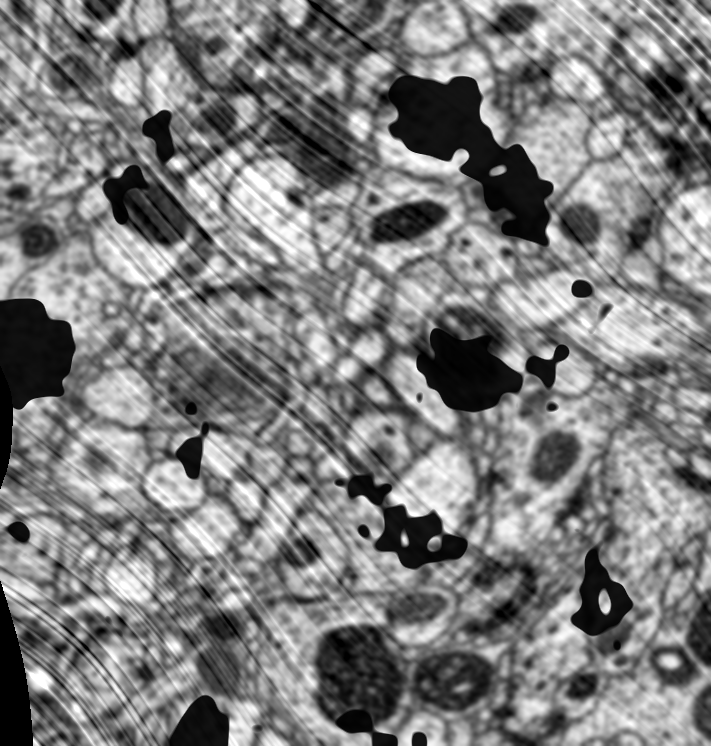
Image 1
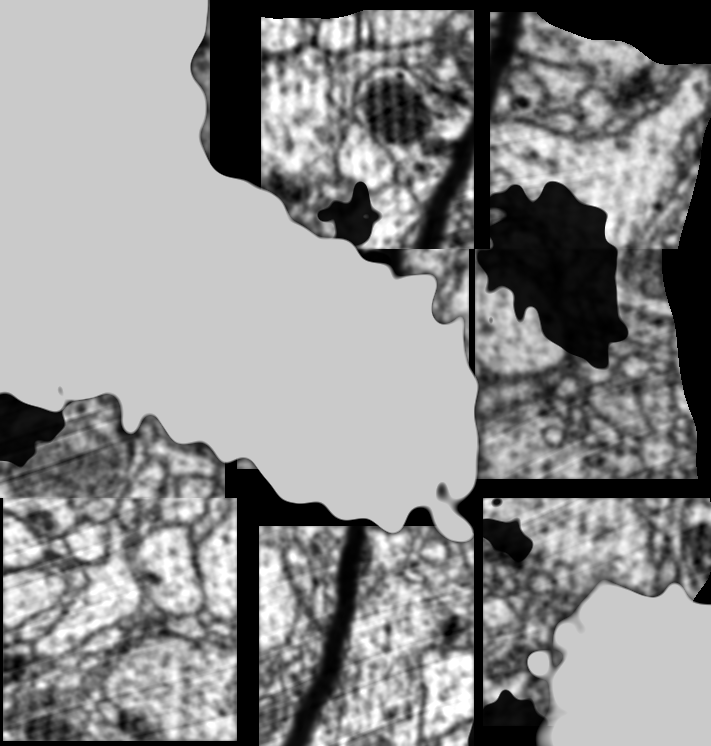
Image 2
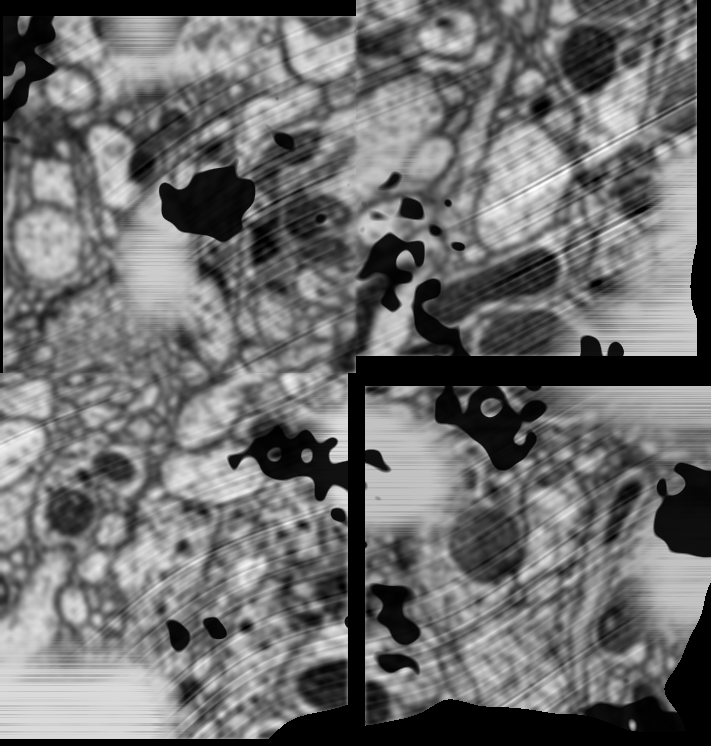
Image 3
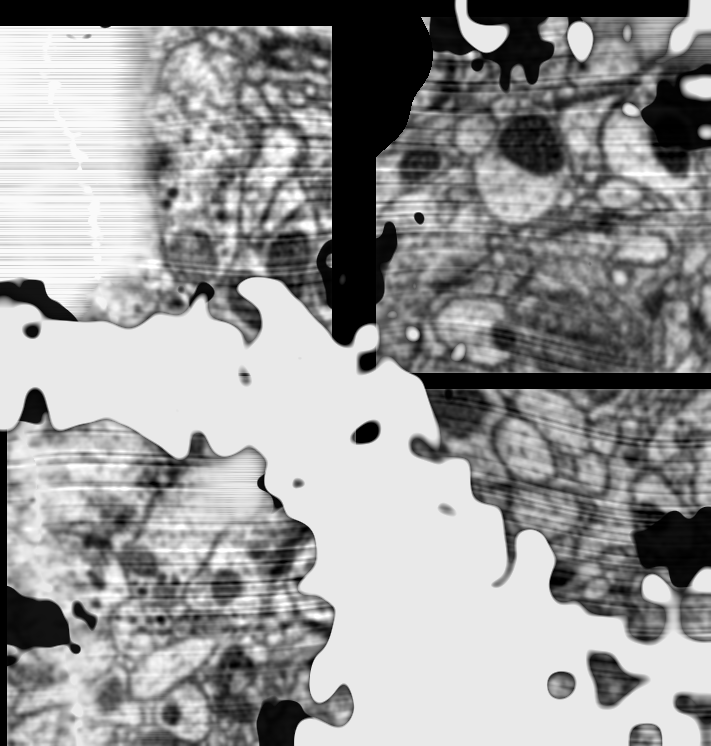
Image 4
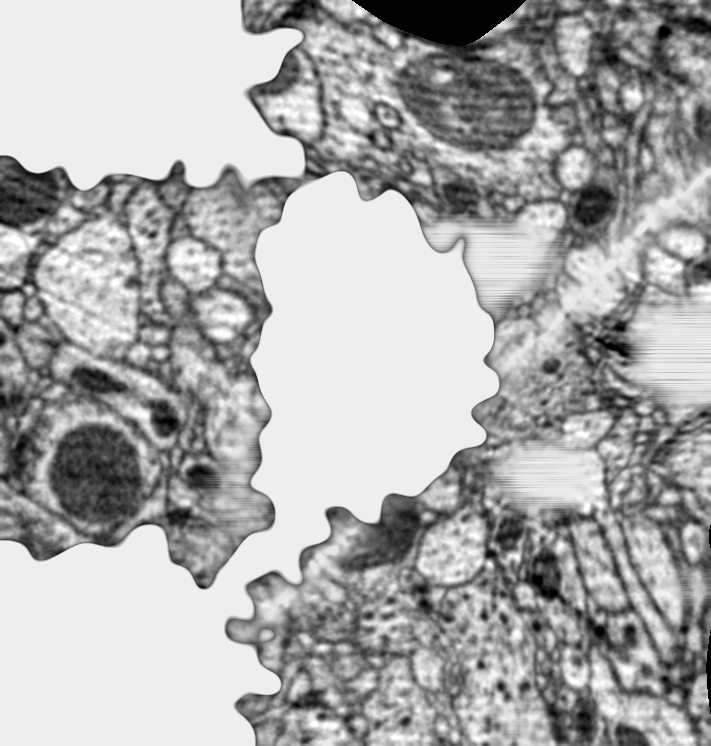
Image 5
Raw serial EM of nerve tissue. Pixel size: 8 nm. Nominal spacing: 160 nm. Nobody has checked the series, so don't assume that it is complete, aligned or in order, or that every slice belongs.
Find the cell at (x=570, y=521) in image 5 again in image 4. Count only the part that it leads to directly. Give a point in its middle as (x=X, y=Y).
(x=536, y=514)

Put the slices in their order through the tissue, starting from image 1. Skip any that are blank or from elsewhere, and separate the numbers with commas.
1, 4, 2, 3, 5

